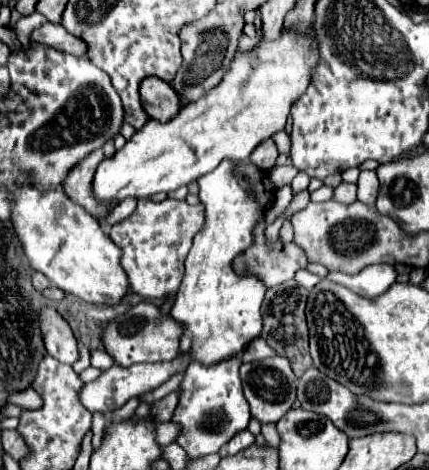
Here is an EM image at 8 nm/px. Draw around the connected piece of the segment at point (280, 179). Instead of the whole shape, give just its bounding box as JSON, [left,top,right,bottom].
[269,165,297,191]

